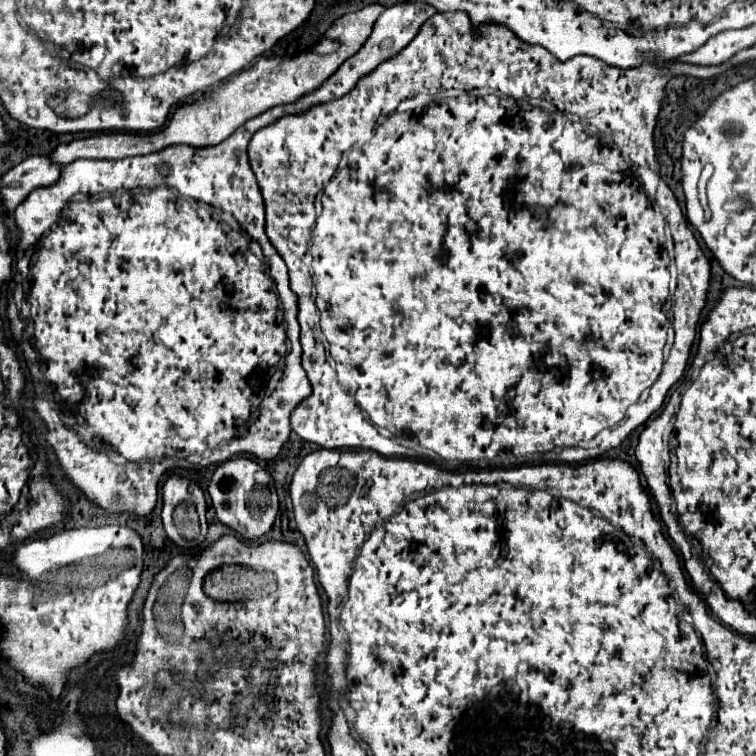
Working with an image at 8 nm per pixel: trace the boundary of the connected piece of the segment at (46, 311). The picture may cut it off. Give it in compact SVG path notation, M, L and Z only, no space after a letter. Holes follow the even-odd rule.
M413 1L413 3L397 3L397 5L393 5L393 7L389 7L389 9L385 9L385 11L383 11L383 13L381 13L381 17L379 17L379 19L377 19L377 23L375 23L375 25L373 25L373 33L371 33L371 35L369 35L369 39L367 39L367 41L365 41L365 45L363 45L363 47L361 47L361 49L359 49L359 51L357 51L357 53L355 53L355 55L353 55L353 57L349 57L349 59L347 59L347 61L345 61L345 63L343 63L343 65L341 65L341 67L339 67L339 69L337 69L337 73L333 73L333 77L329 77L329 81L325 81L325 85L321 85L321 87L317 87L317 89L315 89L315 91L313 91L313 93L307 93L307 95L305 95L305 97L301 97L301 99L297 99L297 101L295 101L295 103L293 103L293 105L279 105L279 107L277 107L277 109L267 109L267 111L265 111L265 113L261 113L261 117L251 117L251 119L249 119L249 121L247 121L247 123L245 123L245 125L241 125L241 129L237 129L237 133L233 133L233 135L231 135L231 137L227 137L227 139L225 139L225 141L223 141L223 143L221 143L221 145L211 145L211 147L201 147L201 149L195 149L195 147L187 147L187 145L171 145L171 147L169 147L169 149L161 149L161 151L157 151L157 153L149 153L149 155L145 155L145 157L125 157L125 159L117 159L117 161L73 161L73 165L67 165L67 167L65 167L65 169L63 169L63 173L61 173L61 179L59 179L59 181L57 181L57 183L55 183L55 185L51 185L51 187L41 187L41 189L35 189L35 191L33 191L33 193L29 193L29 197L27 197L27 201L23 201L23 203L21 203L21 205L19 205L19 207L17 207L17 209L15 209L15 221L17 221L17 225L19 225L19 229L21 229L21 243L19 243L19 249L17 249L17 261L21 261L21 255L23 255L23 253L31 253L31 247L35 247L35 243L37 243L37 241L39 241L39 243L37 243L37 251L35 251L35 255L33 255L33 259L31 259L31 265L29 265L29 273L31 273L31 277L33 277L33 285L30 285L30 288L29 288L29 294L27 294L27 295L26 295L26 297L25 297L25 299L24 299L24 300L23 300L23 302L22 302L22 303L21 303L21 315L23 315L23 317L25 317L25 319L27 319L27 321L29 321L29 329L31 329L31 335L29 335L29 339L31 339L31 343L33 343L33 347L35 347L35 349L37 349L37 351L39 351L39 353L41 353L41 355L43 355L43 359L45 359L45 363L47 363L47 369L45 369L45 379L47 379L47 381L49 381L49 383L53 383L53 385L55 385L55 391L57 391L57 393L59 393L59 395L61 395L61 399L63 399L63 403L61 403L61 413L59 413L59 411L55 411L55 409L51 409L51 405L41 405L41 397L37 397L37 403L35 403L35 409L37 409L37 413L39 413L39 415L41 415L41 417L43 417L43 421L45 421L45 423L47 423L47 429L49 429L49 431L47 431L47 437L45 437L45 439L47 439L47 443L49 443L49 447L51 447L51 449L53 449L53 451L55 451L55 455L57 455L57 461L59 461L59 463L61 463L61 467L63 467L63 469L65 469L65 473L67 473L67 477L71 477L71 481L73 481L73 483L75 483L75 485L77 485L77 487L81 487L81 491L83 491L83 493L85 493L85 495L87 495L87 497L89 497L89 499L91 499L91 501L95 501L95 503L97 503L97 505L101 505L101 507L103 507L103 509L107 509L107 511L109 511L109 513L125 513L125 511L135 511L135 513L137 513L137 515L147 515L147 513L151 513L151 511L153 511L153 507L155 507L155 503L157 503L157 489L117 489L117 463L115 463L115 461L113 461L113 459L111 459L111 457L109 457L109 455L107 455L107 453L103 453L103 451L97 451L97 449L93 449L93 447L89 447L89 445L87 445L87 443L93 443L93 441L95 441L95 439L99 439L99 447L101 447L101 449L105 449L105 451L109 451L109 453L121 453L121 455L123 455L123 457L125 457L125 459L127 459L127 461L131 461L131 463L141 463L141 461L153 461L153 459L161 459L161 457L187 457L187 455L191 455L191 453L197 453L197 455L201 455L201 453L203 453L203 451L205 451L205 449L207 449L207 447L211 447L211 445L221 445L221 443L225 443L225 441L229 441L229 439L231 439L231 437L235 437L235 435L239 435L239 433L243 433L243 431L245 431L245 429L247 429L247 425L249 425L249 423L251 423L251 421L253 421L253 417L255 417L255 413L257 413L257 409L259 409L259 403L261 403L261 411L259 411L259 417L257 417L257 419L255 419L255 423L253 423L253 425L251 425L251 427L249 427L249 429L247 429L247 431L245 431L245 433L243 433L243 435L239 435L239 437L237 437L237 439L233 439L233 441L229 441L229 443L225 443L225 445L221 445L221 447L215 447L215 449L221 449L221 453L217 453L217 461L225 461L225 459L229 459L229 457L233 457L233 455L237 455L237 453L253 453L253 455L255 455L255 457L257 457L257 459L273 459L273 457L277 457L277 455L279 455L279 451L281 451L281 447L283 447L283 443L285 443L285 441L287 441L287 439L289 439L289 433L291 433L291 425L289 425L289 415L291 415L291 411L293 411L293 409L295 409L295 407L297 407L297 405L299 405L299 403L301 403L301 399L305 399L305 397L309 397L309 395L311 395L311 385L309 385L309 380L308 380L308 378L307 378L307 375L305 375L305 371L303 371L303 367L301 367L301 344L300 344L300 341L299 341L299 337L300 337L300 326L299 326L299 323L297 323L297 295L295 295L295 293L293 293L293 291L291 291L291 289L289 289L289 275L287 275L287 265L285 265L285 261L283 261L283 259L281 259L281 257L279 257L279 253L277 253L277 251L275 251L275 247L273 247L273 245L271 245L271 241L269 241L269 239L267 239L267 235L265 235L265 211L263 211L263 197L261 197L261 191L259 191L259 185L257 185L257 181L255 181L255 175L253 175L253 171L251 171L251 167L249 167L249 161L247 161L247 143L249 143L249 139L251 139L251 137L253 137L253 133L255 133L255 131L257 131L257 129L261 129L261 127L265 127L265 125L269 125L269 123L273 123L273 121L275 121L275 119L279 119L279 117L283 117L283 115L287 115L287 113L301 113L301 111L305 111L305 109L309 109L309 107L311 107L311 105L317 105L317 103L325 103L325 101L331 101L331 99L335 99L335 97L343 97L343 95L345 95L345 93L349 93L349 91L351 91L351 89L353 89L353 87L355 87L355 83L357 83L357 81L359 81L359 79L361 79L361 77L363 77L363 75L367 75L367 73L371 73L371 71L373 71L373 69L375 69L375 67L377 67L377 65L379 65L379 63L381 63L381 61L385 61L385 59L389 59L389 57L393 57L393 55L397 55L397 53L399 53L399 51L401 51L401 49L403 49L403 47L405 47L405 45L407 45L407 43L409 43L409 41L411 41L411 39L413 39L413 37L415 37L415 35L417 35L417 31L419 31L419 27L421 27L421 25L423 25L423 23L425 23L425 21L427 21L427 19L429 19L429 17L433 17L433 15L435 15L435 13L437 13L437 11L435 11L435 9L431 9L431 5L425 5L425 1ZM103 191L109 191L109 193L105 193L105 195L103 195L103 197L101 197L101 199L99 199L99 201L95 201L95 199L89 199L89 201L71 201L71 197L73 197L73 195L75 195L75 193L83 193L83 195L85 195L85 193L103 193ZM245 233L247 233L247 235L249 235L249 237L251 237L251 239L253 239L253 241L257 241L257 243L259 243L259 245L261 245L261 249L263 249L263 255L265 255L265 259L267 259L267 265L269 265L269 269L267 269L267 265L265 265L265 261L263 261L263 259L259 259L259 257L257 257L257 255L255 255L255 253L253 253L253 251L251 251L251 241L249 241L249 237L245 237ZM193 271L195 271L195 279L187 279L187 273L191 273L191 275L193 275ZM271 389L275 389L275 399L271 399L271 395L269 395L269 397L265 397L265 399L263 399L263 395L267 395L267 393L269 393L269 391L271 391Z

